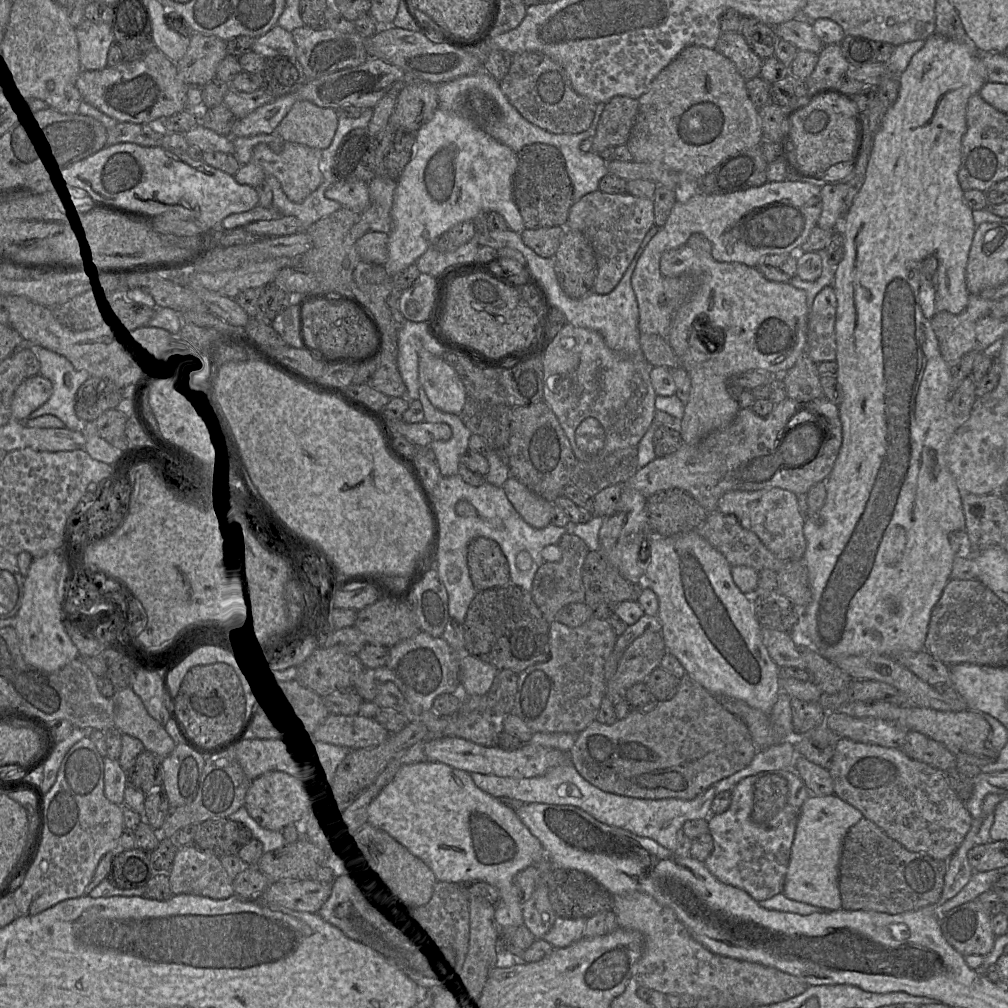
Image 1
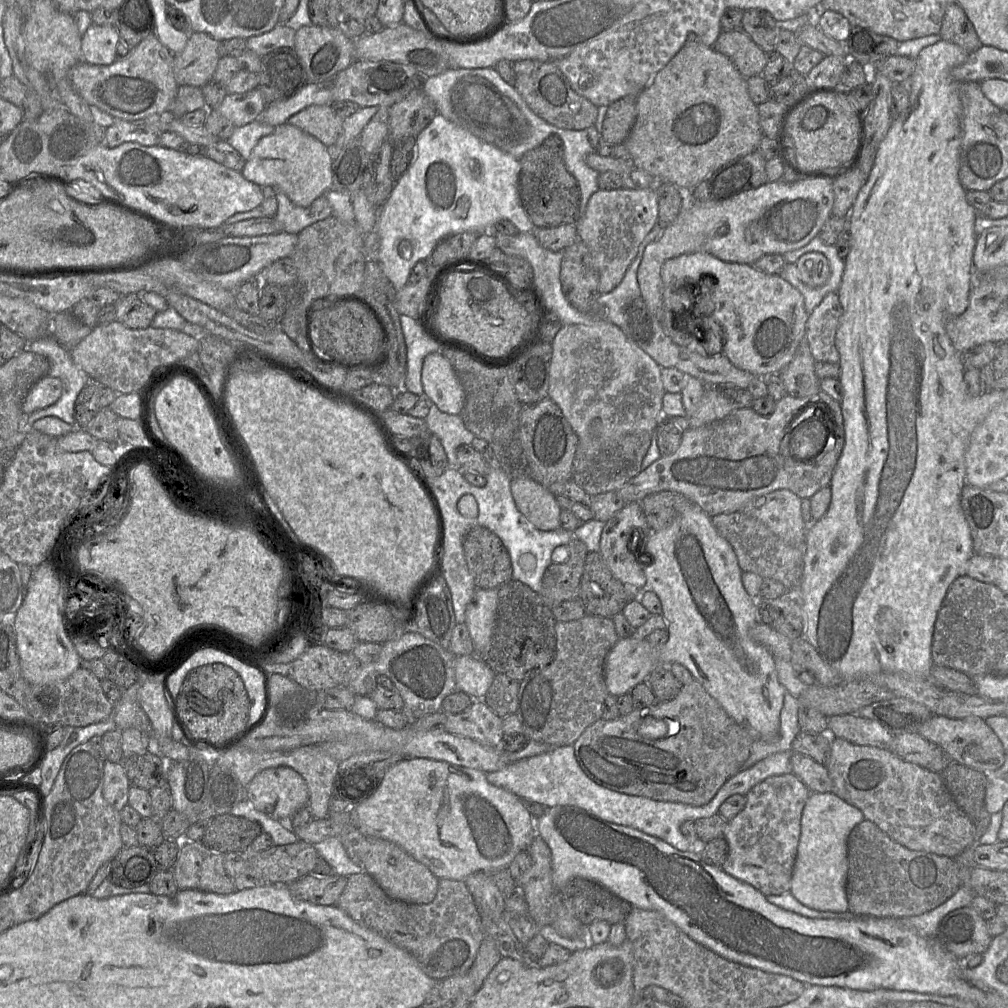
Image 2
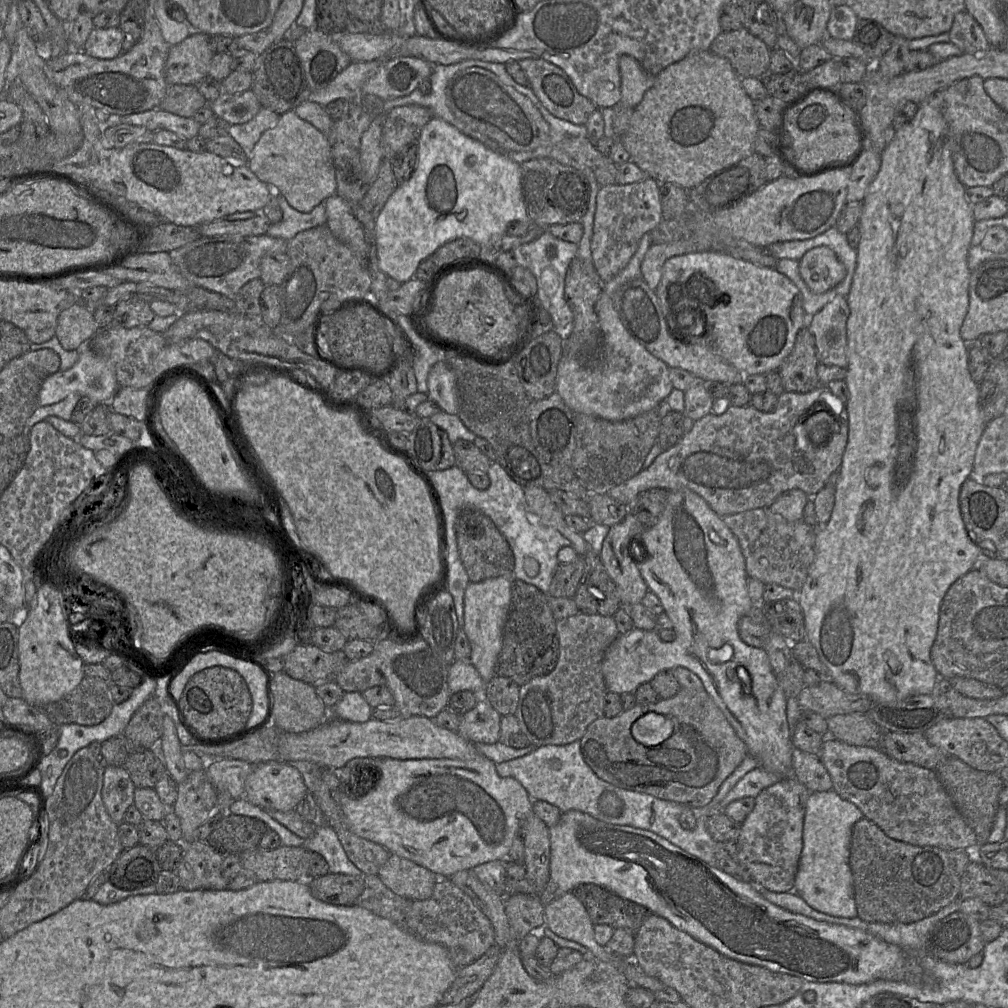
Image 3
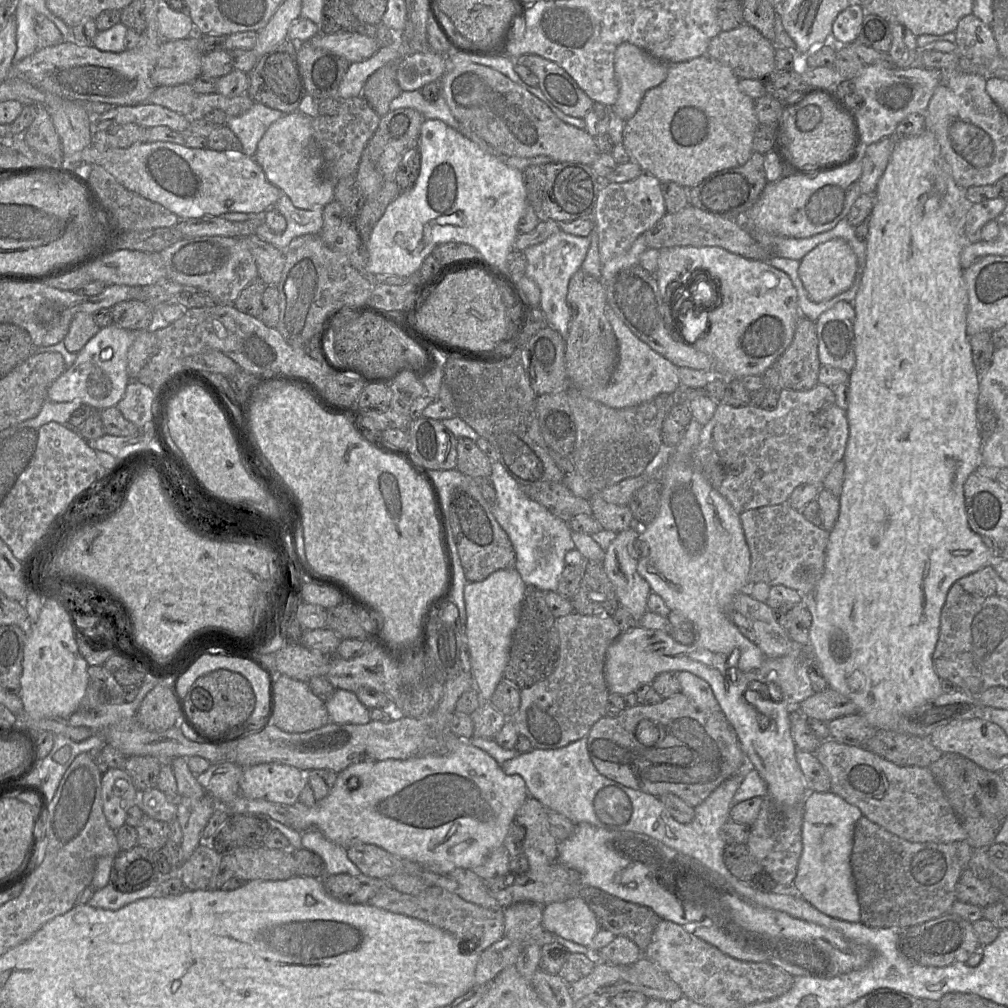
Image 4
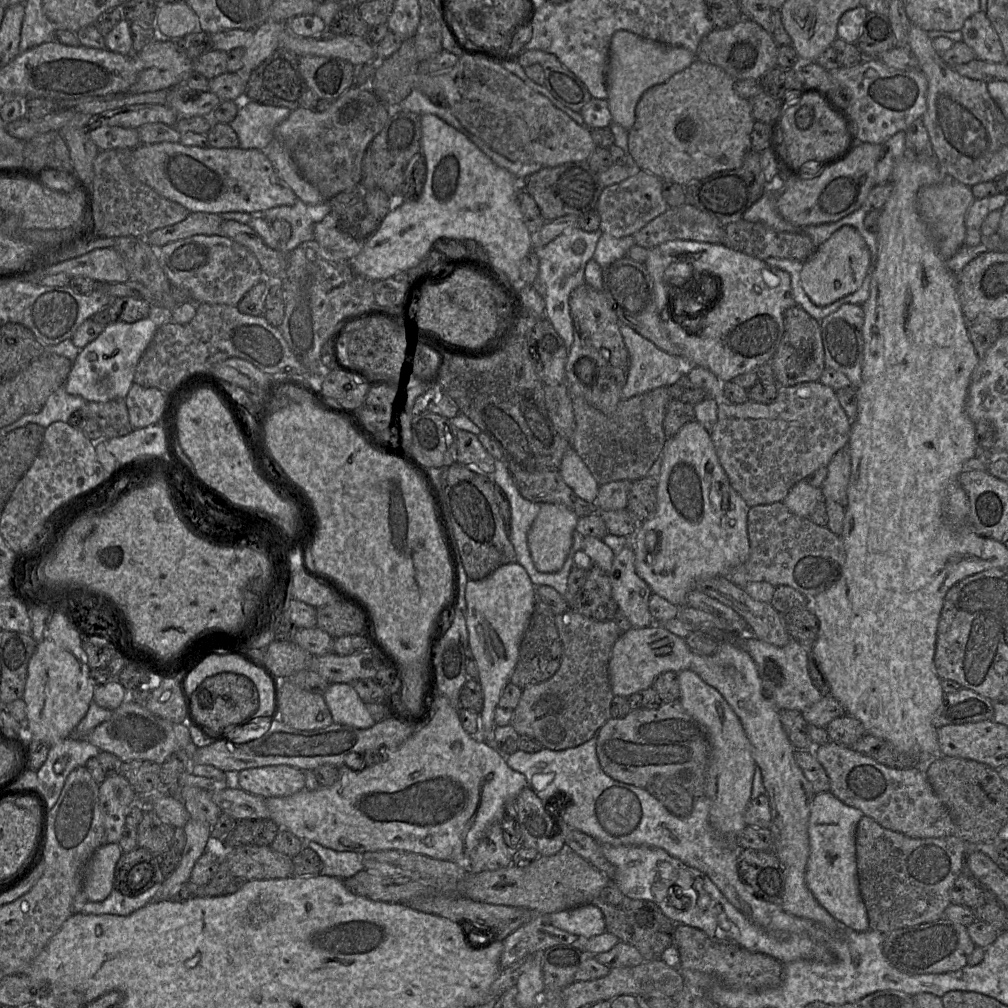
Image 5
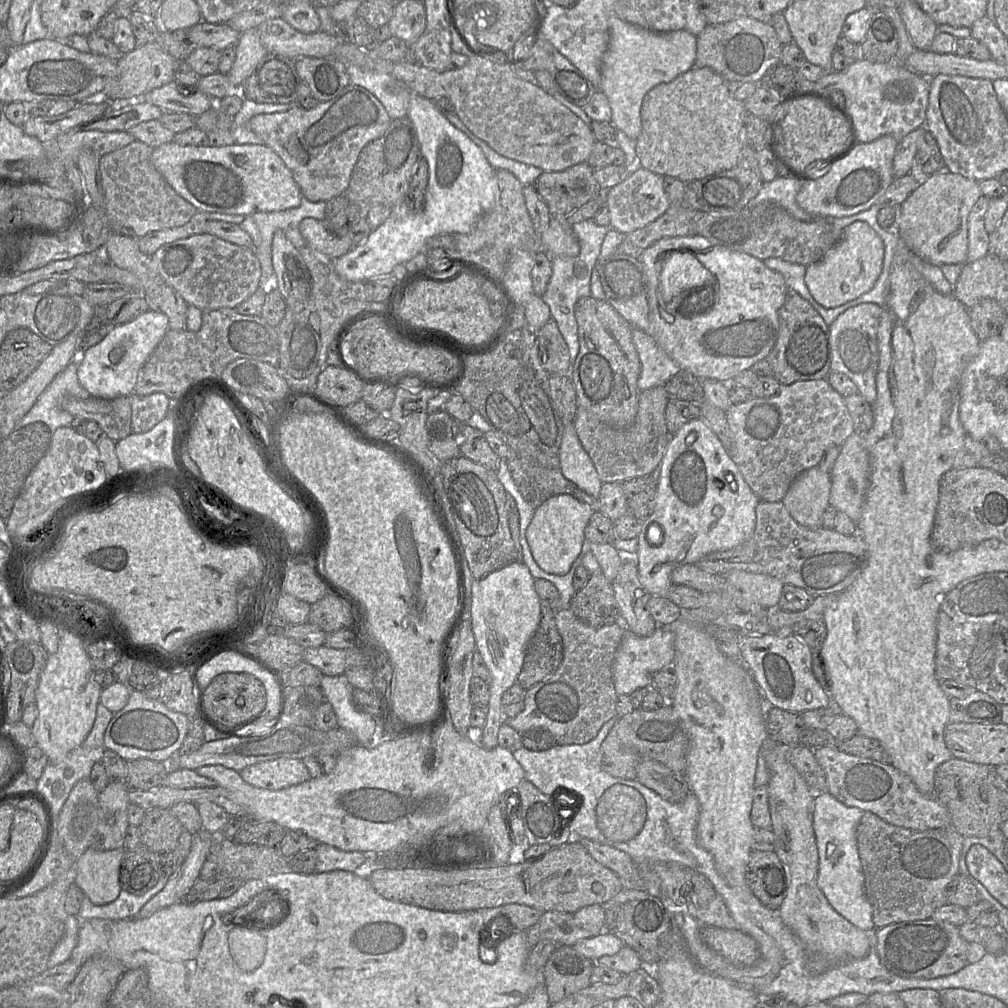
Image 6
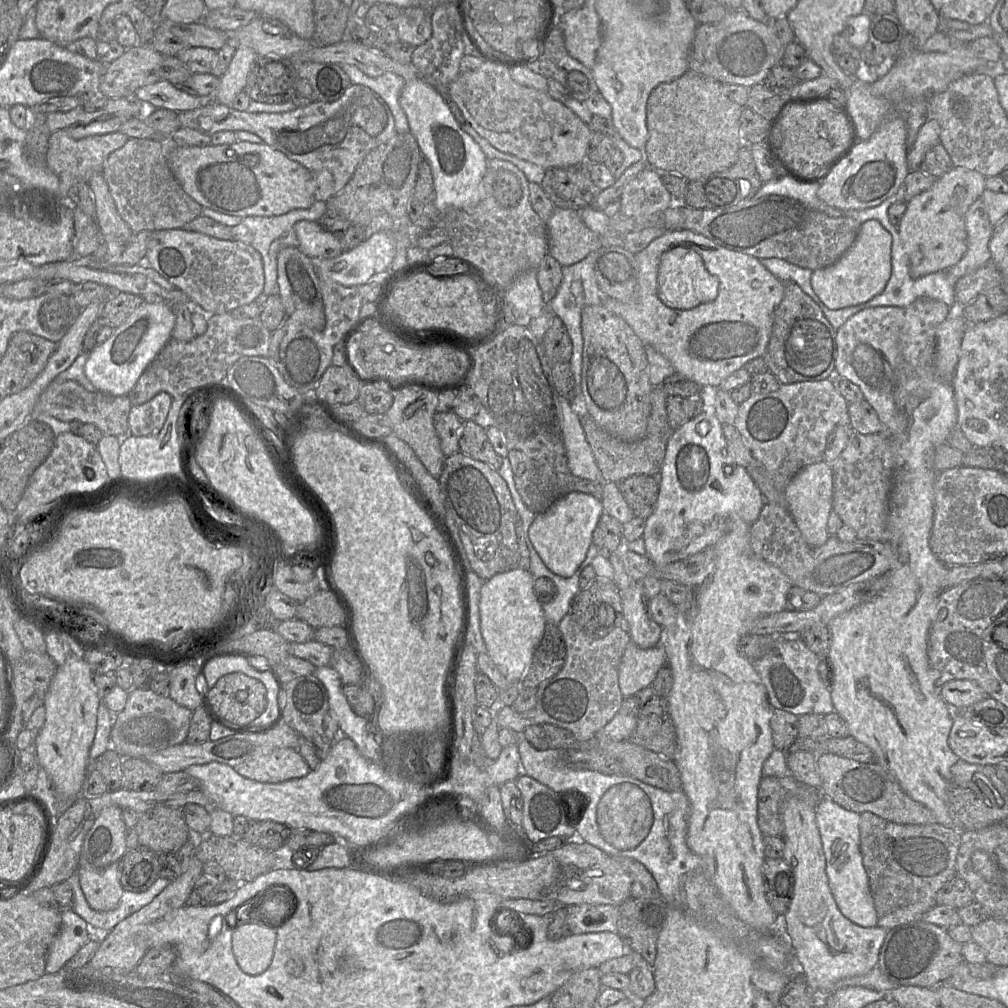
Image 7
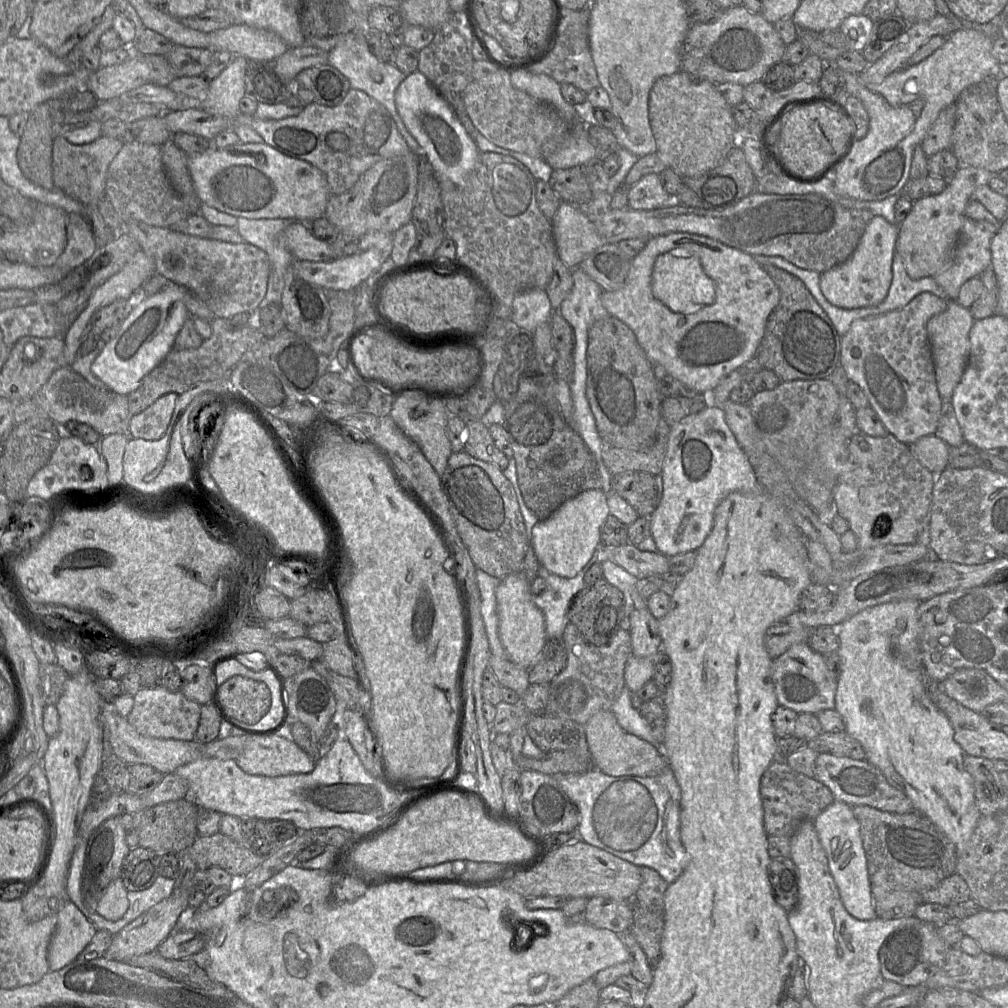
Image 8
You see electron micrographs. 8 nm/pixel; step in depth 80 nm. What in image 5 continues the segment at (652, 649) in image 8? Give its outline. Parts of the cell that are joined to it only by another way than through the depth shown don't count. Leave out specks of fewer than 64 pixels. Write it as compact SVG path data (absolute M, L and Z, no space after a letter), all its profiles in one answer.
M626 546L615 554L607 575L618 609L630 621L632 627L646 628L653 625L654 619L649 612L652 590L636 573L631 546Z

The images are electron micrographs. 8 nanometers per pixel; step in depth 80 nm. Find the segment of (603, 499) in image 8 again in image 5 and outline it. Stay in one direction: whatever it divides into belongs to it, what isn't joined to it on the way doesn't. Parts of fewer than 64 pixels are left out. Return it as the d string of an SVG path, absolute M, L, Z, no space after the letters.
M540 504L527 536L530 554L539 572L555 573L562 569L573 545L578 520L563 505Z

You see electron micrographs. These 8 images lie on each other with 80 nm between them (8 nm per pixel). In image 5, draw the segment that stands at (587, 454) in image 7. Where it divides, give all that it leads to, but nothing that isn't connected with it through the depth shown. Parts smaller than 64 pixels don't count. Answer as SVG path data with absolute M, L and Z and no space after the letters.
M572 447L563 455L559 472L564 482L578 497L587 502L596 501L600 486Z

